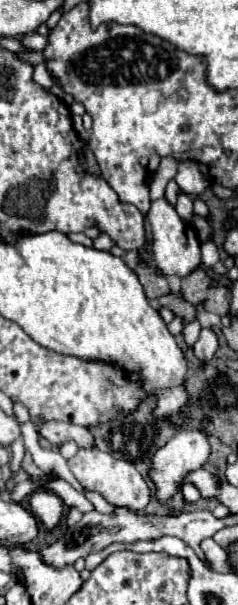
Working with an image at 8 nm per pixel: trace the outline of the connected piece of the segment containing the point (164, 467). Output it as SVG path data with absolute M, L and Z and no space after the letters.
M178 431L152 459L152 473L158 487L158 499L166 501L174 495L178 483L188 471L200 469L210 457L210 441L204 431Z

